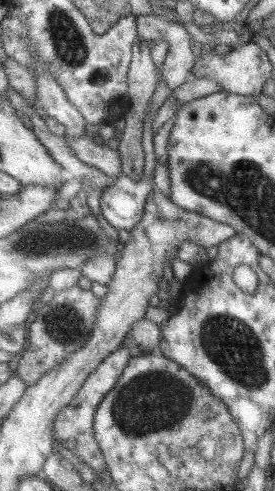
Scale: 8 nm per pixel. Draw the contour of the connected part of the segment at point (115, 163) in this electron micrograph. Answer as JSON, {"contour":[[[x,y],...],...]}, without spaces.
{"contour":[[[82,135],[78,139],[66,136],[70,148],[76,152],[76,156],[88,164],[94,166],[106,174],[106,176],[117,177],[122,173],[122,164],[118,150],[112,150],[104,144],[96,144],[91,135]]]}

